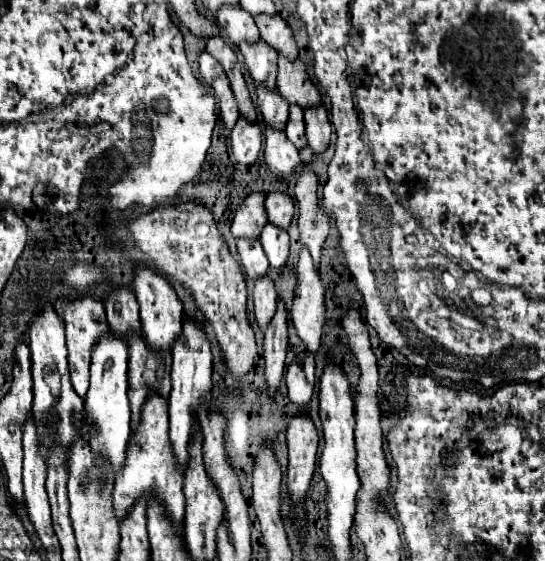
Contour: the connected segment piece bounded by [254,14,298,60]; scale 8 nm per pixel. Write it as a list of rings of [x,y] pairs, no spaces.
[[[256,14],[254,20],[256,20],[256,26],[258,26],[264,42],[274,46],[274,50],[278,54],[284,54],[290,60],[294,60],[298,56],[298,46],[292,36],[292,30],[280,14]]]

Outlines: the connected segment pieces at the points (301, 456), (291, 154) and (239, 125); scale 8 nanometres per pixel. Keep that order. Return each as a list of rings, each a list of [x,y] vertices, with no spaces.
[[[300,414],[292,416],[286,428],[288,440],[288,488],[294,502],[304,500],[306,490],[310,486],[310,478],[316,466],[316,452],[318,452],[318,430],[314,422]]]
[[[266,130],[264,132],[264,138],[266,138],[266,144],[264,144],[266,164],[280,178],[288,176],[290,172],[294,172],[294,170],[298,170],[302,166],[300,156],[298,156],[298,150],[286,138],[286,132],[280,130],[280,134],[276,134],[276,130]]]
[[[238,118],[238,122],[232,128],[230,140],[234,158],[244,166],[254,164],[262,146],[262,130],[258,122],[244,122],[244,118]]]

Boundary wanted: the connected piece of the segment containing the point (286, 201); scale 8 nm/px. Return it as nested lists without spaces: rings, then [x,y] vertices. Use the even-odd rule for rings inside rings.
[[[274,190],[268,194],[266,198],[266,212],[268,212],[268,220],[280,228],[288,228],[292,218],[294,218],[294,198],[288,192],[282,190]]]

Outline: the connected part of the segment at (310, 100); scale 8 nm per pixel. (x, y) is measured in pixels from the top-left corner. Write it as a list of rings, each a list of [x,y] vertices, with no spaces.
[[[280,56],[276,86],[280,94],[288,98],[288,102],[296,102],[302,108],[322,100],[318,86],[308,78],[306,66],[300,58],[296,58],[296,62],[288,62],[284,56]]]

